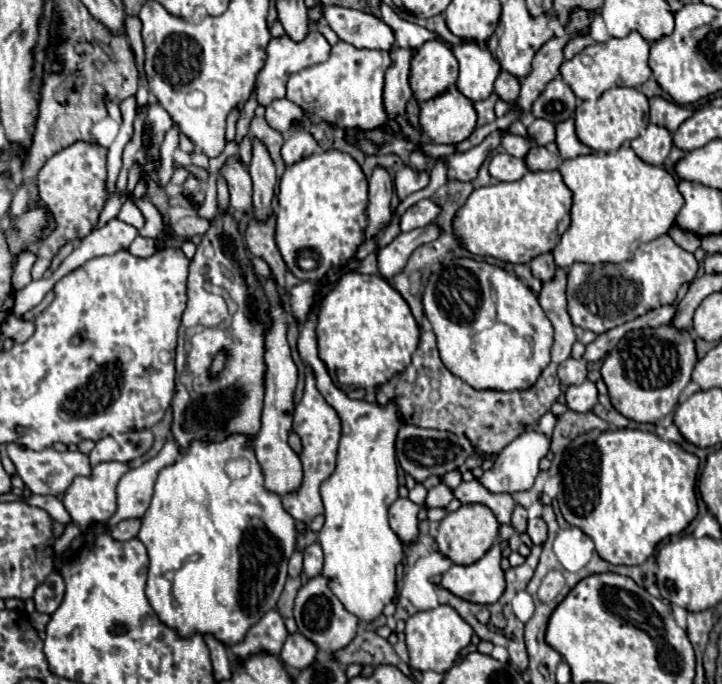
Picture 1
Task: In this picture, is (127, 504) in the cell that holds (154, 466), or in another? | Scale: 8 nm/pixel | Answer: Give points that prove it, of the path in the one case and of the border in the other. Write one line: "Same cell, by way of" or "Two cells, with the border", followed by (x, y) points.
Same cell, by way of (124, 501)

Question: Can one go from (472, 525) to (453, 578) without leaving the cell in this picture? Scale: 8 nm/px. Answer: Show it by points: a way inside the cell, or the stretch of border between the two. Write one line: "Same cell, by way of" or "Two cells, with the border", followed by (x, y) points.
Two cells, with the border (453, 564), (466, 566), (476, 563), (496, 541), (499, 541)

